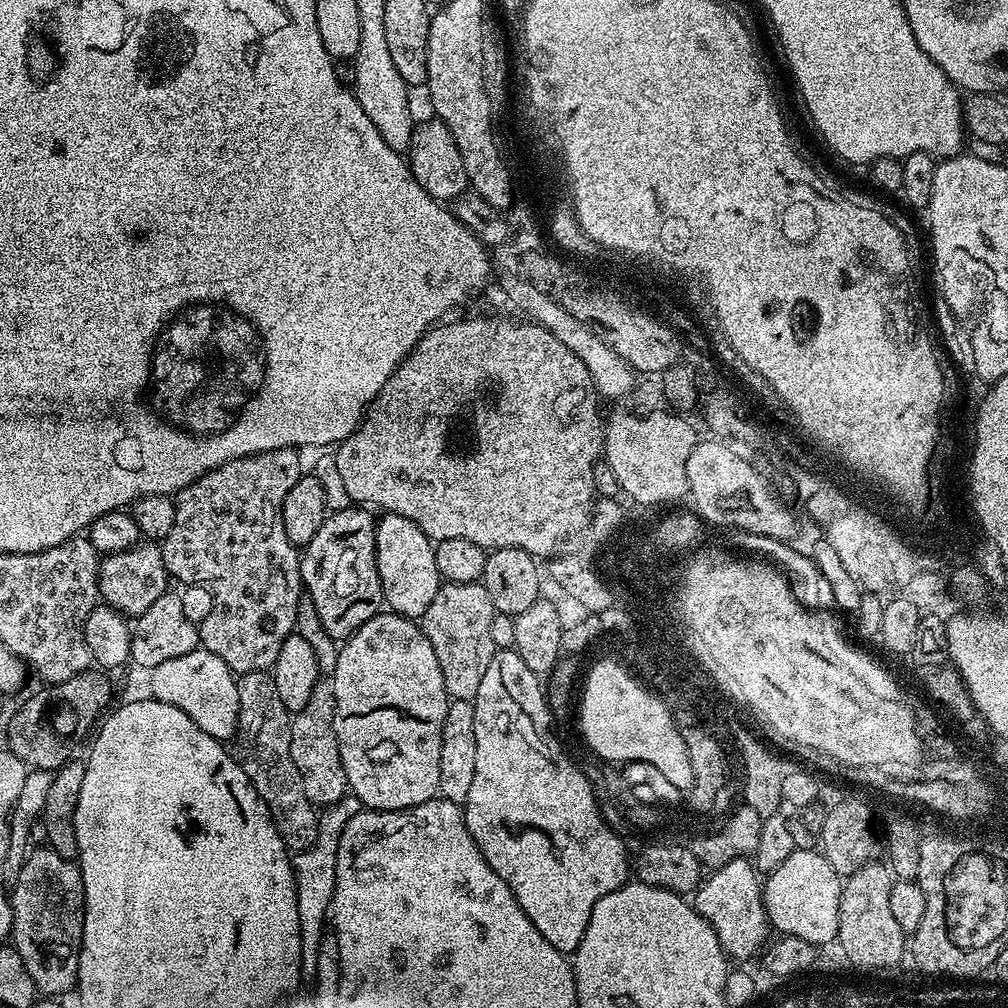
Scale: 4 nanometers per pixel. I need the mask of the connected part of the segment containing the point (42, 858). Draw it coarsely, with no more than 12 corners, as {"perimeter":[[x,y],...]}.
{"perimeter":[[36,848],[10,888],[11,947],[37,993],[77,987],[84,883]]}

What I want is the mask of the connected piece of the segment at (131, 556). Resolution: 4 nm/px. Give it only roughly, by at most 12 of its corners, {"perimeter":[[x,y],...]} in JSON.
{"perimeter":[[141,542],[100,561],[100,600],[146,614],[169,591],[164,549]]}

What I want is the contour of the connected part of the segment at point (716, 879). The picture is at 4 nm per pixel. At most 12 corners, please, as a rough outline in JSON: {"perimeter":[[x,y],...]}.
{"perimeter":[[751,859],[711,869],[694,893],[725,956],[759,957],[770,940]]}

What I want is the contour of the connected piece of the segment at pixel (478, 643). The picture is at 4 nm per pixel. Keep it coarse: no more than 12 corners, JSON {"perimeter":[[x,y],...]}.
{"perimeter":[[444,582],[418,617],[452,700],[498,650],[483,583]]}

